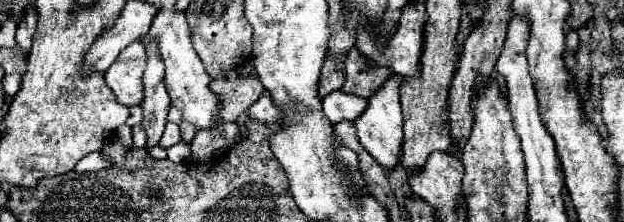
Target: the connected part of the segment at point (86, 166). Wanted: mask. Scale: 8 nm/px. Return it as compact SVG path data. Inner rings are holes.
M93 151L93 153L85 155L85 157L77 163L75 171L95 171L95 169L109 169L109 167L111 167L111 161L105 159L103 153Z

